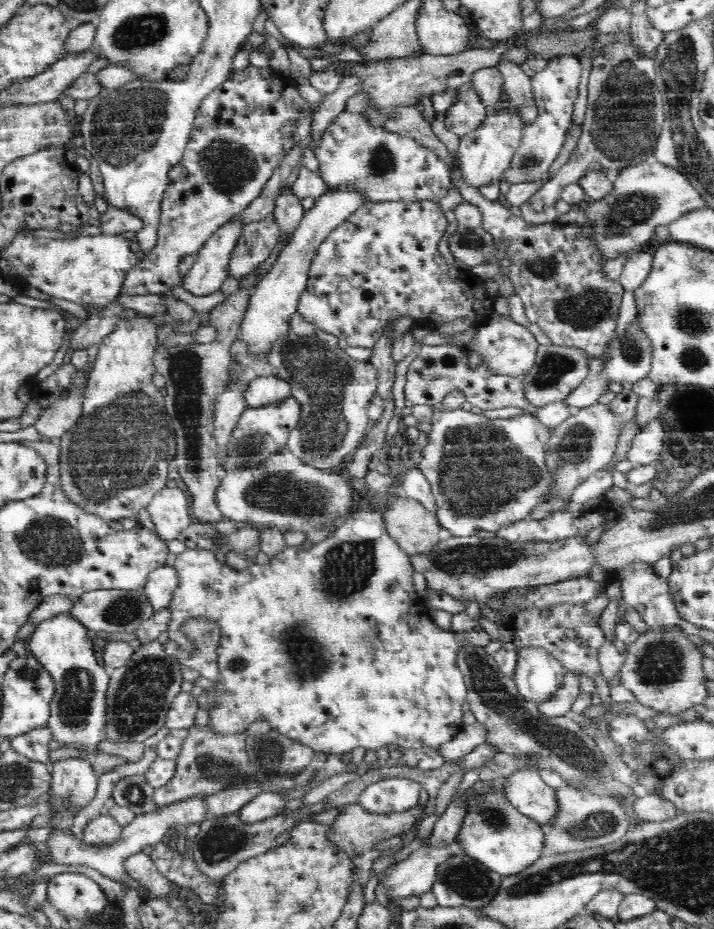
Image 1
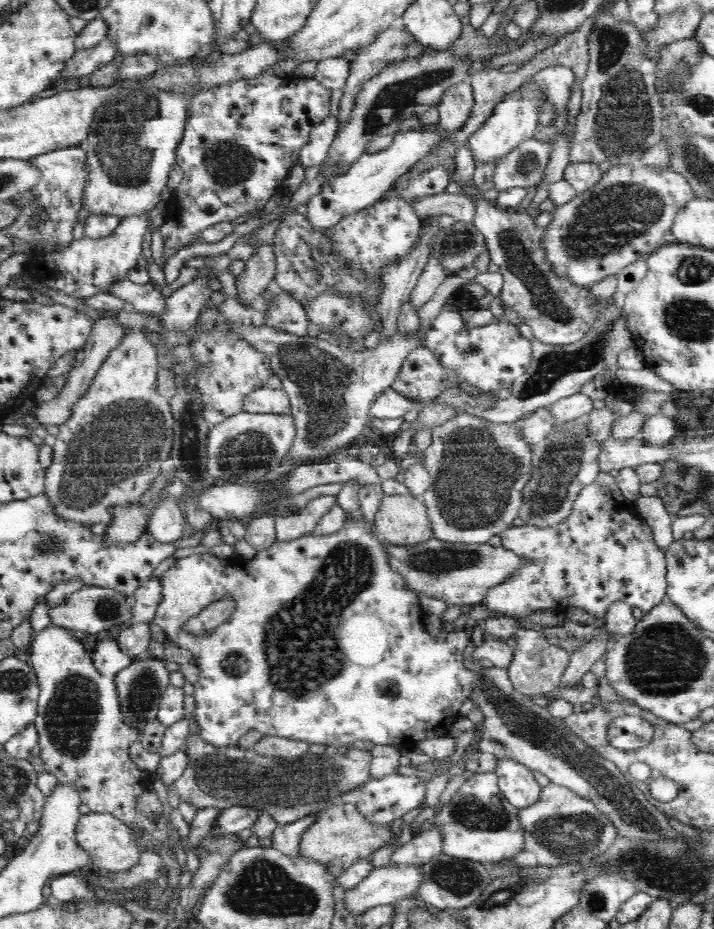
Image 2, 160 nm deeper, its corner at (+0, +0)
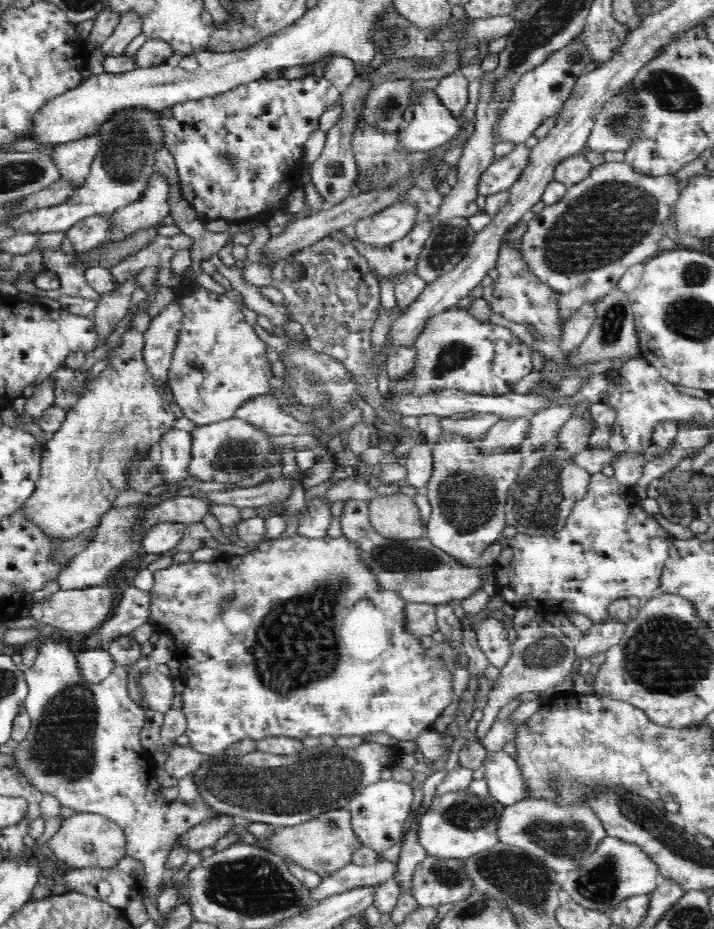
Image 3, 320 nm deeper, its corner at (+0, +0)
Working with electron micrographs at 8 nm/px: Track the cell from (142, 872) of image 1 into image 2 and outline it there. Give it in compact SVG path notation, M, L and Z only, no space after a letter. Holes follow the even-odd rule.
M89 813L79 819L77 840L80 847L88 850L94 857L94 866L111 872L126 872L139 864L142 852L137 843L137 834L122 820L110 814Z

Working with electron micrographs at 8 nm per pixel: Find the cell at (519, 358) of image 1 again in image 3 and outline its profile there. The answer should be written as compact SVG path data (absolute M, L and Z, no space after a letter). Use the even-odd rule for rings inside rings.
M457 305L437 316L432 316L420 339L414 345L415 351L418 352L418 363L416 371L413 373L414 377L408 378L404 382L390 382L390 387L394 388L394 393L420 394L449 388L480 393L480 395L505 395L513 392L513 388L519 380L534 372L532 350L528 348L528 344L524 344L508 328L496 326L492 323L488 324L488 322L479 322L464 308Z

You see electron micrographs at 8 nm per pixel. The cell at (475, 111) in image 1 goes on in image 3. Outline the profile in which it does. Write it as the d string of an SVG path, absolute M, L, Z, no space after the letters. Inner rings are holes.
M458 69L446 77L439 78L439 84L434 90L441 105L459 122L464 108L468 106L468 87L468 80Z

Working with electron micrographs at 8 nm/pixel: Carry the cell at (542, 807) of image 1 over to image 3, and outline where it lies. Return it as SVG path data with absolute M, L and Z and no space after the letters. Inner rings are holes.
M511 749L488 752L483 770L492 792L491 797L501 804L513 806L529 798L531 788L526 783L523 770Z

